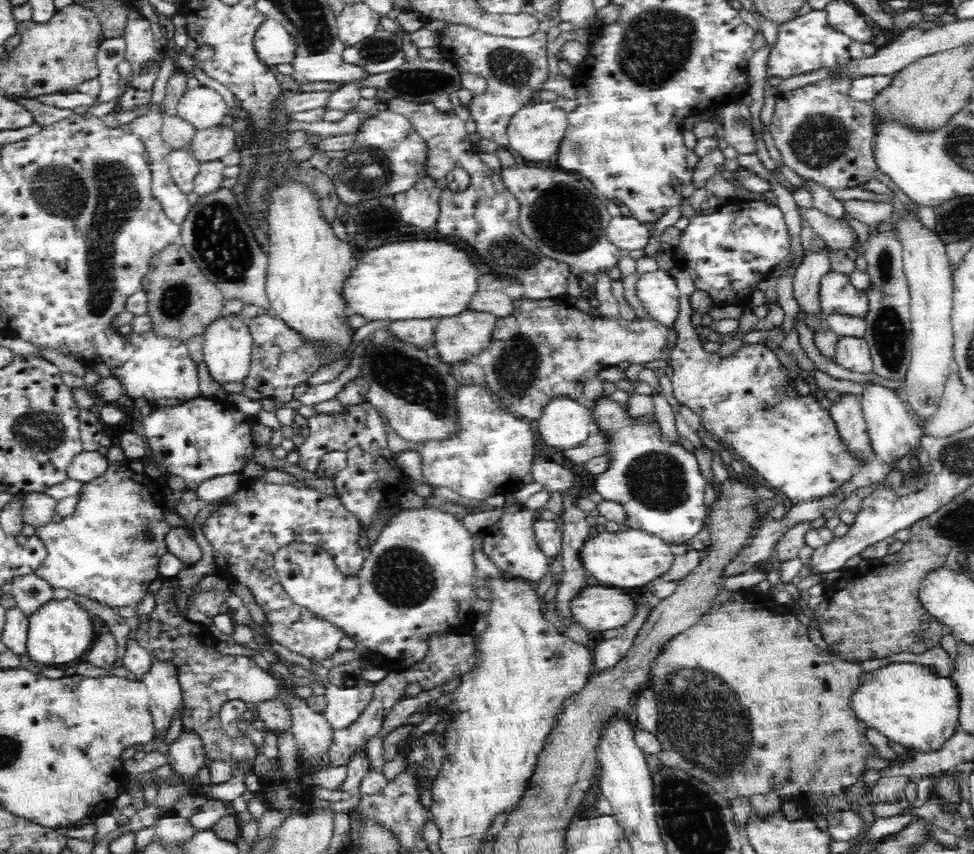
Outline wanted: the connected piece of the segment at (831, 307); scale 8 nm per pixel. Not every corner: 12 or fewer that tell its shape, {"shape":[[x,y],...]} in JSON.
{"shape":[[824,274],[818,299],[824,315],[864,316],[868,299],[846,274]]}

